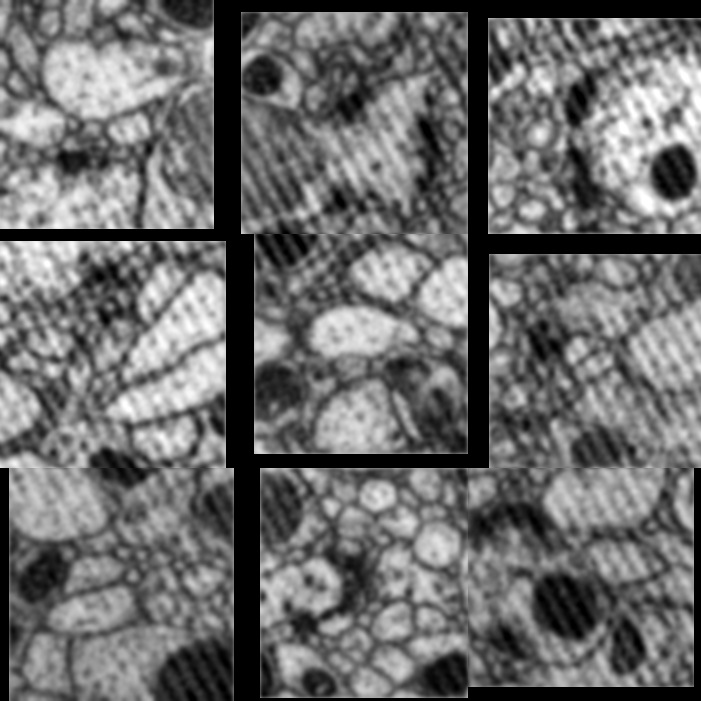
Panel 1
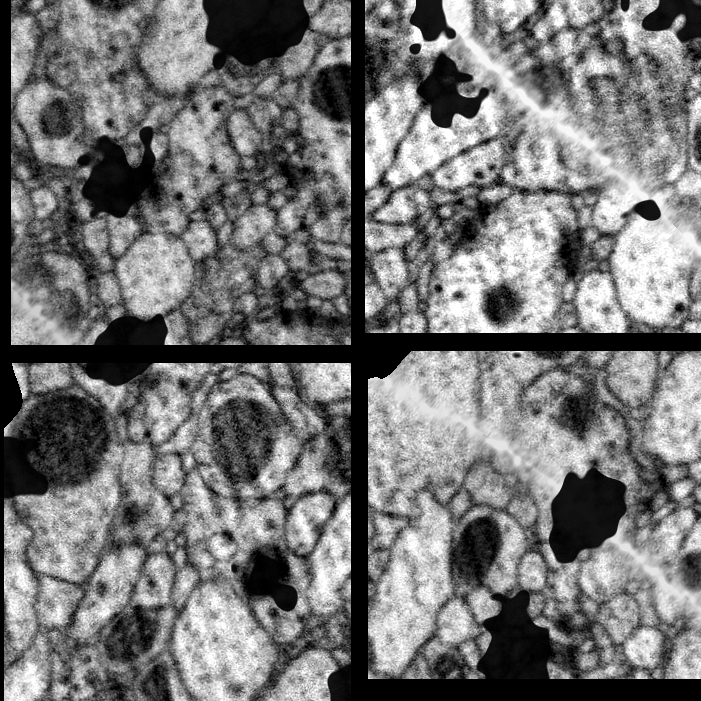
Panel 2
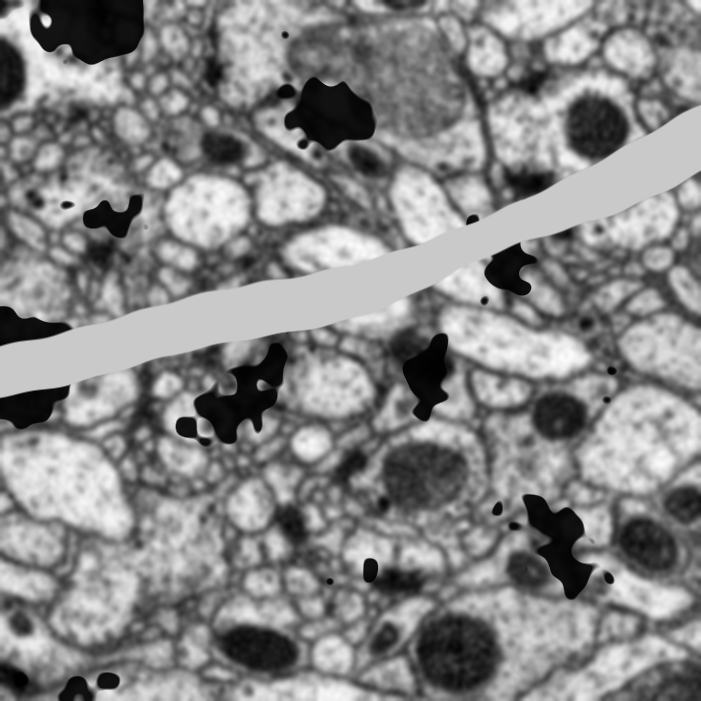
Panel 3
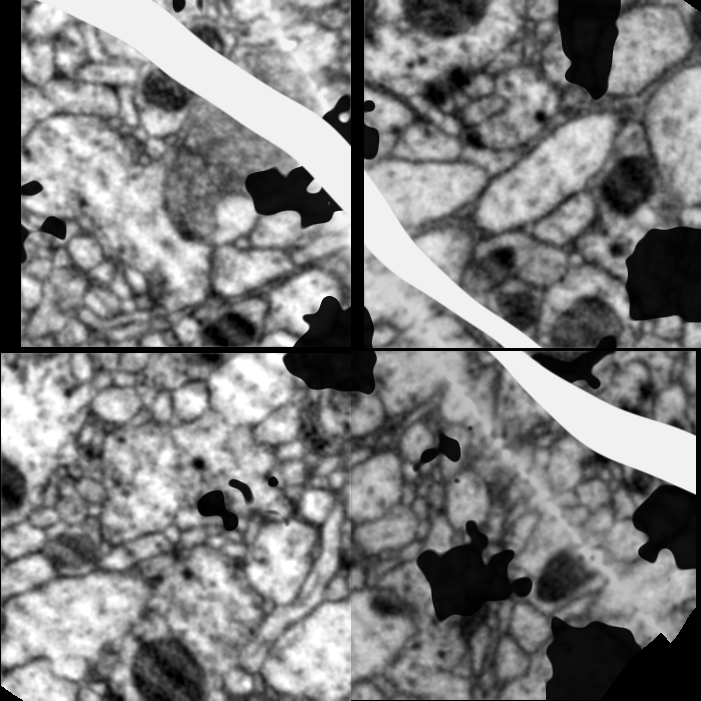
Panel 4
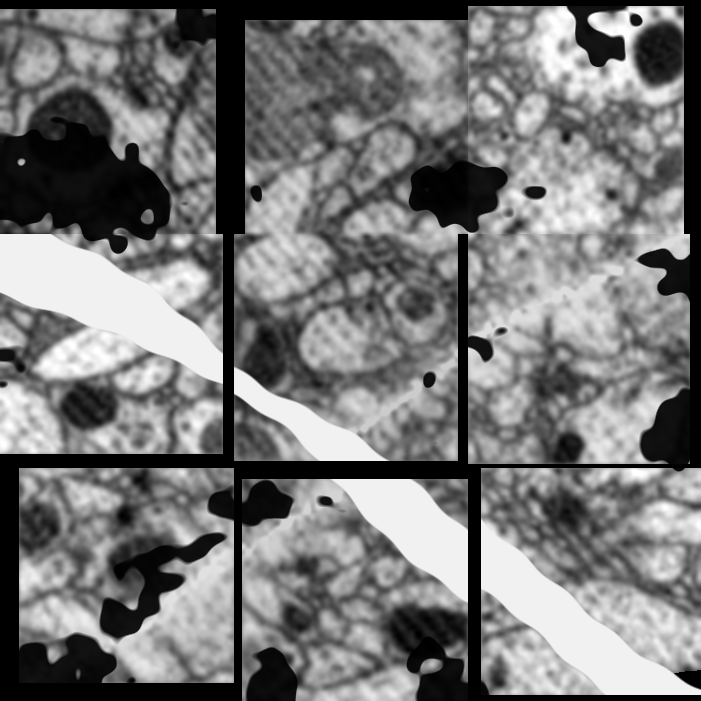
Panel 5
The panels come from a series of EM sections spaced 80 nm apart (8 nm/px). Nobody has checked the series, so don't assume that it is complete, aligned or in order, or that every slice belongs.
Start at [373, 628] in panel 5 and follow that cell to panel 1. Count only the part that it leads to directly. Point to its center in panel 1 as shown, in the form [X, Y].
[368, 685]

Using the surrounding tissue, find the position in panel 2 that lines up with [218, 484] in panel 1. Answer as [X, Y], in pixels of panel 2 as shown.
[265, 469]

